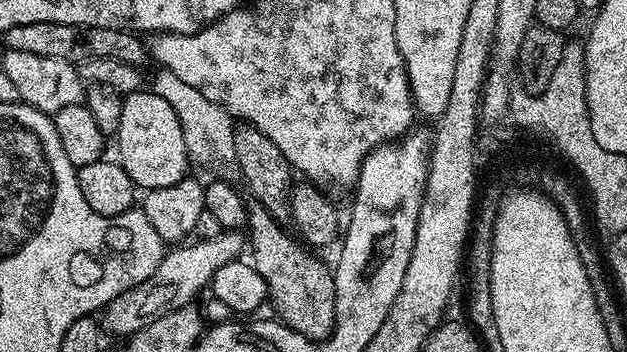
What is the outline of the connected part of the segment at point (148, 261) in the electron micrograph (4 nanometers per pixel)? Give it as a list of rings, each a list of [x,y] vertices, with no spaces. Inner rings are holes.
[[[141,208],[129,209],[126,213],[115,217],[105,217],[90,209],[90,221],[102,221],[104,218],[112,245],[74,245],[74,253],[66,253],[66,261],[76,261],[76,253],[84,253],[93,264],[95,261],[96,264],[102,265],[102,274],[92,279],[92,287],[85,285],[82,289],[76,289],[76,283],[72,283],[72,280],[68,281],[66,275],[66,285],[74,285],[74,293],[98,293],[98,301],[90,301],[90,315],[105,309],[106,304],[116,299],[116,295],[148,280],[160,267],[163,257],[168,252],[156,227],[148,223]]]

